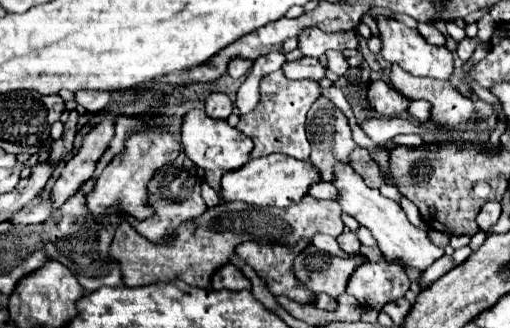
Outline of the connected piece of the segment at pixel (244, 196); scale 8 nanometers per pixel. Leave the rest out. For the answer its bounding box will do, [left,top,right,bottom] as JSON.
[221,153,321,207]

